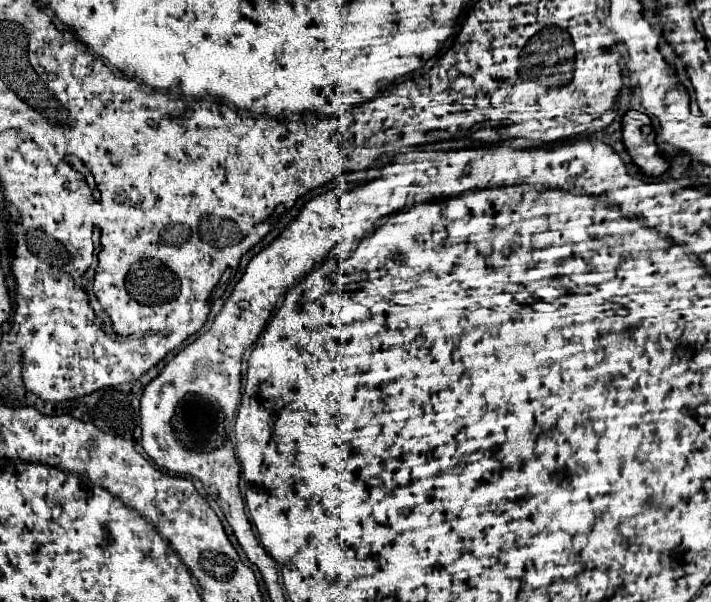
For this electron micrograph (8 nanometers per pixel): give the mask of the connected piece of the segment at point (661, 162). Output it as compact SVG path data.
M628 110L622 118L622 140L632 162L648 176L660 176L668 170L668 162L662 158L656 142L652 122L646 114Z

